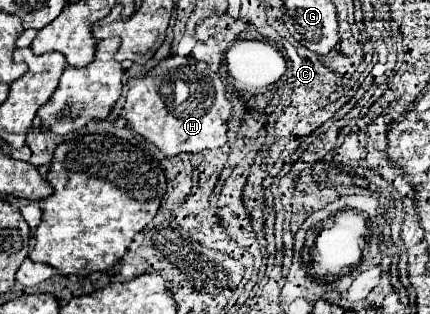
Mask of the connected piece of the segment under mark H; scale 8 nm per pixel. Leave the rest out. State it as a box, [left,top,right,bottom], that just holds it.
[123,56,233,156]

